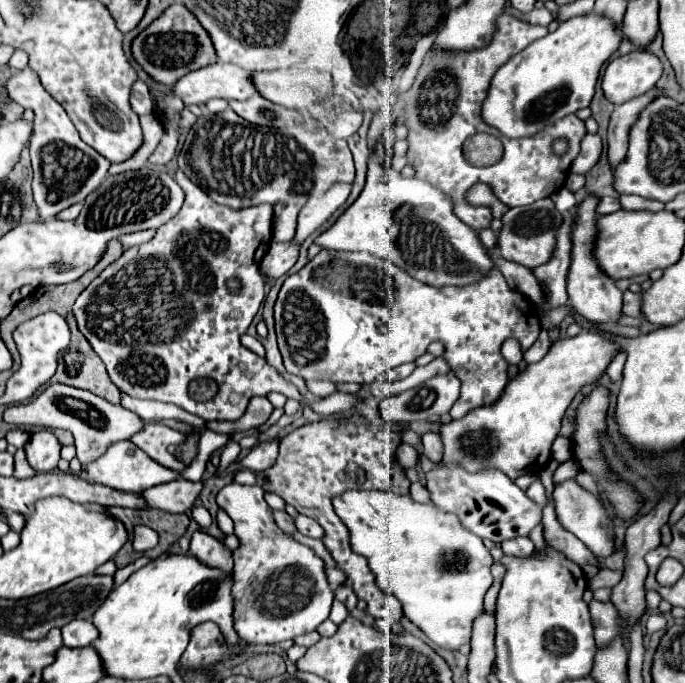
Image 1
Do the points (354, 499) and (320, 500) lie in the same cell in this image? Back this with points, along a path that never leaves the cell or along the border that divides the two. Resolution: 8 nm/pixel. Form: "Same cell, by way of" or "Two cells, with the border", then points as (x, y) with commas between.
Two cells, with the border (361, 554), (357, 554), (351, 548), (348, 528), (334, 511), (332, 505), (333, 498), (349, 490), (382, 490), (393, 491), (400, 495), (409, 495)

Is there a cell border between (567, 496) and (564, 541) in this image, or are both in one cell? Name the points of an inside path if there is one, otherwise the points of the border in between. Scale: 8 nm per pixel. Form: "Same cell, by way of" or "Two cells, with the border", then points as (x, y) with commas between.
Two cells, with the border (552, 498), (561, 526), (577, 536), (598, 560)

